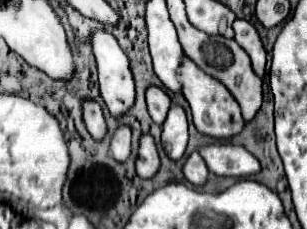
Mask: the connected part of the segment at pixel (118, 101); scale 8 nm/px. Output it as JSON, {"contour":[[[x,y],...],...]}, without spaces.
{"contour":[[[97,29],[91,35],[91,45],[99,69],[101,97],[111,117],[119,119],[127,115],[135,103],[135,81],[129,59],[119,47],[117,39],[105,29]]]}

